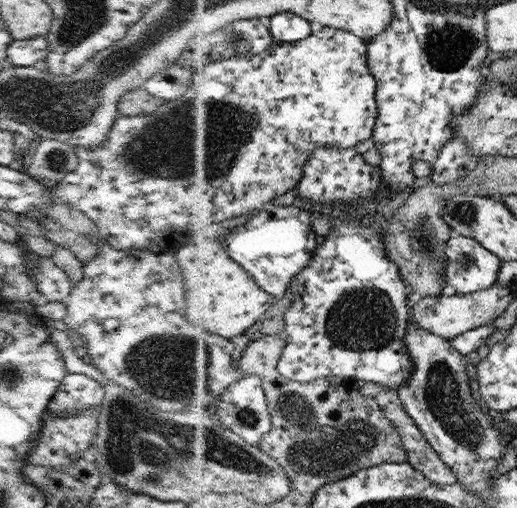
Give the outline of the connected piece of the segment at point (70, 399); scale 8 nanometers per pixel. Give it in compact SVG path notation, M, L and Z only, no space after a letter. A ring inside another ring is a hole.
M67 373L48 411L55 417L73 416L89 408L101 408L104 395L105 388L97 380L83 374Z

